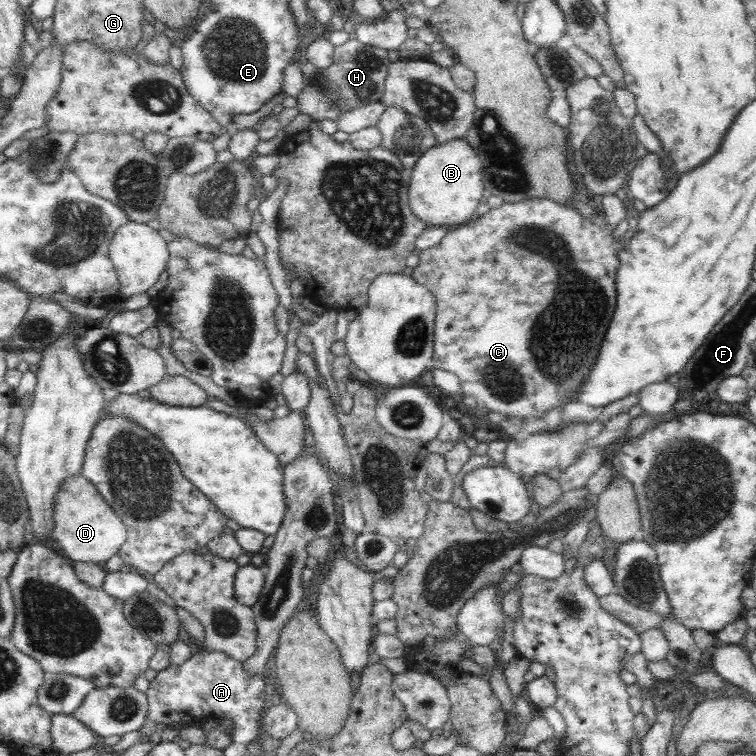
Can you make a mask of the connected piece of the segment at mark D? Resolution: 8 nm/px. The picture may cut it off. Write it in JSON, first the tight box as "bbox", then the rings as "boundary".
{"bbox":[54,472,128,564],"boundary":[[[82,472],[69,477],[61,485],[56,496],[54,521],[54,540],[57,540],[61,554],[71,561],[103,564],[109,558],[119,555],[128,540],[128,526],[124,520]]]}

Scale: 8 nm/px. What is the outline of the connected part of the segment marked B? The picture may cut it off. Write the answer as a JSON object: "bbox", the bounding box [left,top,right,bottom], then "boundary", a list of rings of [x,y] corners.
{"bbox":[409,139,483,226],"boundary":[[[463,139],[439,143],[425,151],[415,165],[409,189],[409,204],[413,212],[428,226],[455,226],[463,224],[475,212],[483,198],[480,157]]]}

